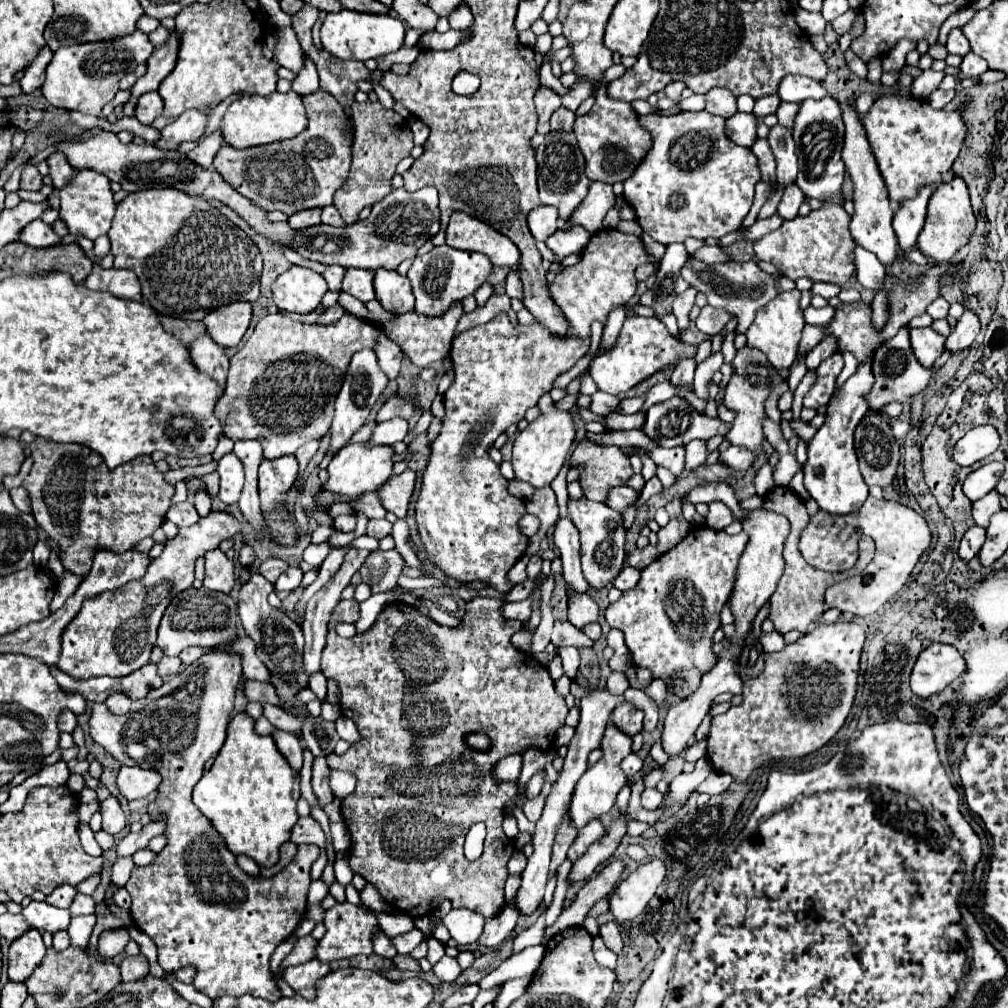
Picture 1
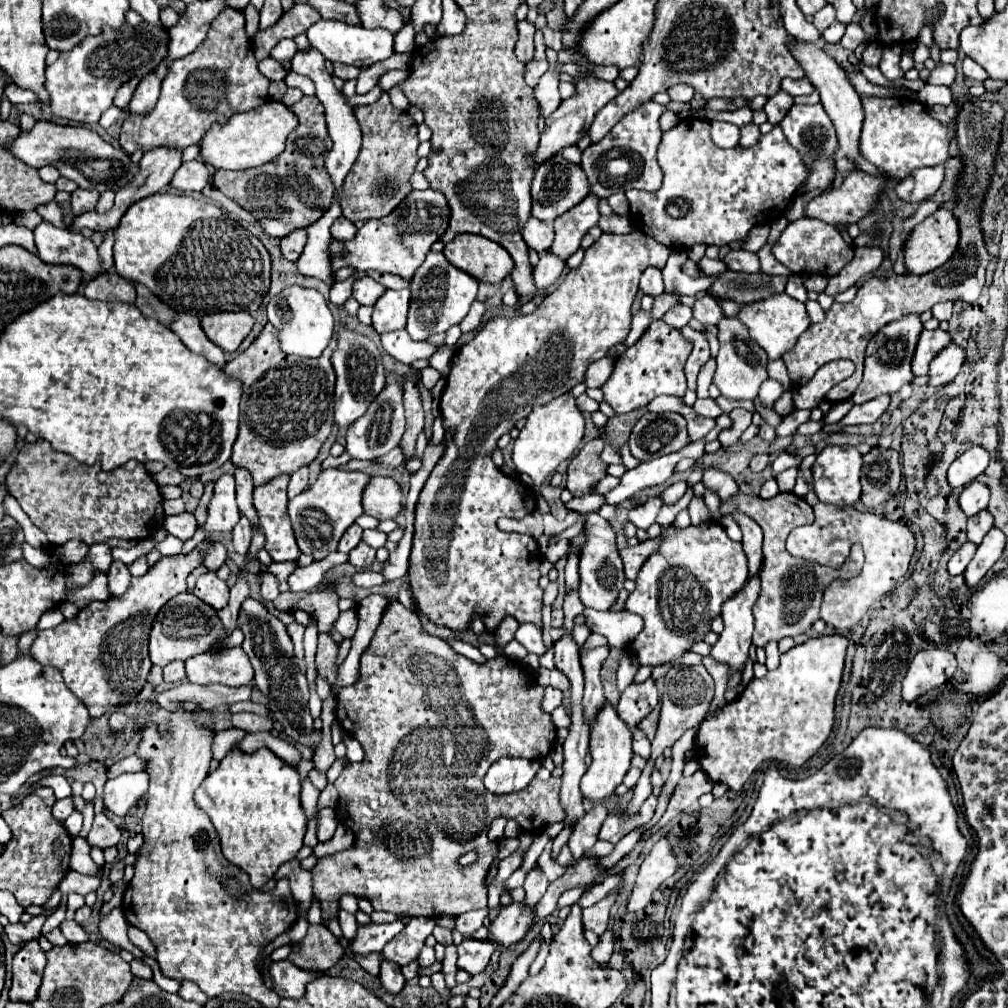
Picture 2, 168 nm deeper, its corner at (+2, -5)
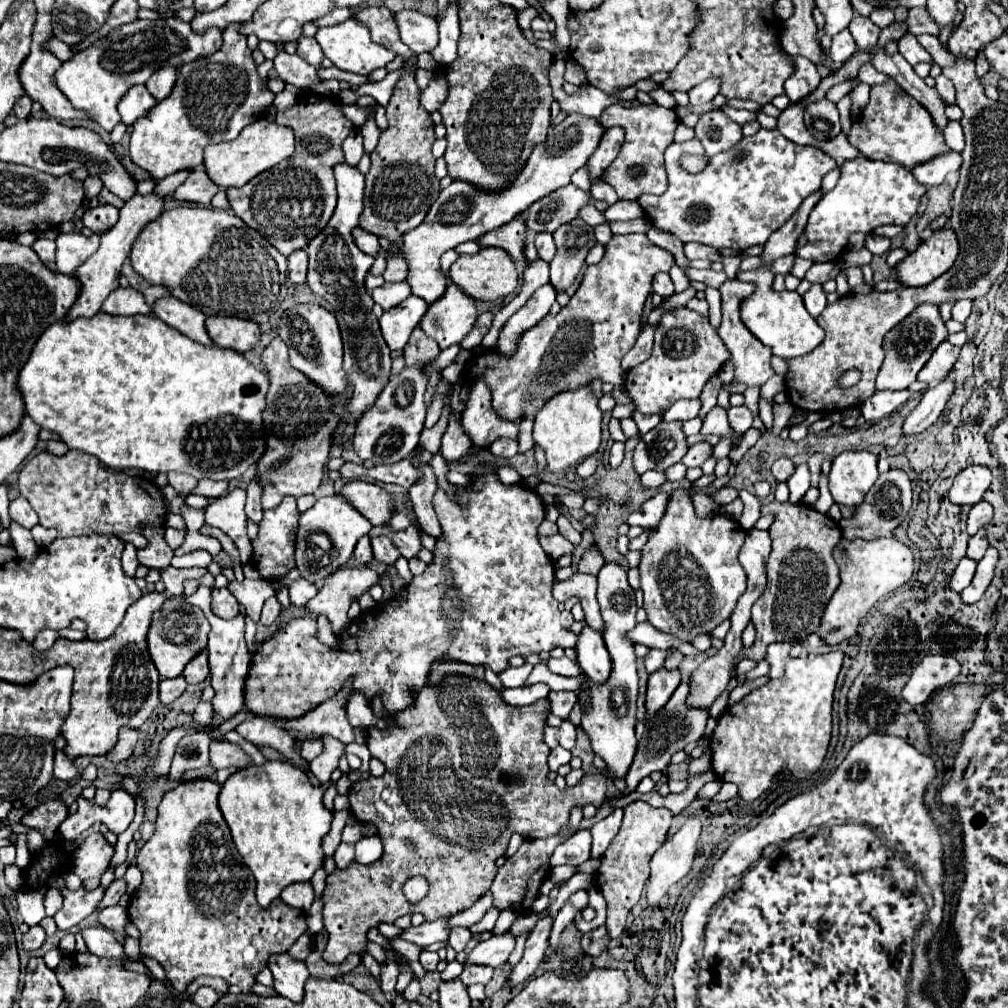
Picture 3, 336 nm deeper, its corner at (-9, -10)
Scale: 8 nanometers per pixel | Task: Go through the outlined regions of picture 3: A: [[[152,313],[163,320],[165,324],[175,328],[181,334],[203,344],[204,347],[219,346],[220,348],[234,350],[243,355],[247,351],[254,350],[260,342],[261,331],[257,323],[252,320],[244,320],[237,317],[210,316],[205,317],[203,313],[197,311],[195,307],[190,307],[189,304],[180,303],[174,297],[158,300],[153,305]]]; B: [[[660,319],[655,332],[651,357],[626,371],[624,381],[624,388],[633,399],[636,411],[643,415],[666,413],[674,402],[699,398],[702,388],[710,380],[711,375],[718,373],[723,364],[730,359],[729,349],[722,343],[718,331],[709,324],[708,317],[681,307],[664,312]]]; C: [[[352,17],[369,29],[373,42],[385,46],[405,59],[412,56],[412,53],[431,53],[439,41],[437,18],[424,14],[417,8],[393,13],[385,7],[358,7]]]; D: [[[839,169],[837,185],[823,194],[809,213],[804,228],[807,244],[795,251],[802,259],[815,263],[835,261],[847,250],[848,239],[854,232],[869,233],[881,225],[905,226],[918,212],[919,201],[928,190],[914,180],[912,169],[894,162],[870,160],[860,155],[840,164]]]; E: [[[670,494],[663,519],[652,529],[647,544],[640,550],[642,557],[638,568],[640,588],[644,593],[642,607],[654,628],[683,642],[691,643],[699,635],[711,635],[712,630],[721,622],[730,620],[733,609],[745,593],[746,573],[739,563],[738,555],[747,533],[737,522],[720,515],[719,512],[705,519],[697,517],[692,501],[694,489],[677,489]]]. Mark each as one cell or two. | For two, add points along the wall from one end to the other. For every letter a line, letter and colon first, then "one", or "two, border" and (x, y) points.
A: two, border (206, 317), (204, 325), (215, 345)
B: one
C: two, border (394, 13), (392, 17), (397, 35), (412, 52)
D: one
E: one

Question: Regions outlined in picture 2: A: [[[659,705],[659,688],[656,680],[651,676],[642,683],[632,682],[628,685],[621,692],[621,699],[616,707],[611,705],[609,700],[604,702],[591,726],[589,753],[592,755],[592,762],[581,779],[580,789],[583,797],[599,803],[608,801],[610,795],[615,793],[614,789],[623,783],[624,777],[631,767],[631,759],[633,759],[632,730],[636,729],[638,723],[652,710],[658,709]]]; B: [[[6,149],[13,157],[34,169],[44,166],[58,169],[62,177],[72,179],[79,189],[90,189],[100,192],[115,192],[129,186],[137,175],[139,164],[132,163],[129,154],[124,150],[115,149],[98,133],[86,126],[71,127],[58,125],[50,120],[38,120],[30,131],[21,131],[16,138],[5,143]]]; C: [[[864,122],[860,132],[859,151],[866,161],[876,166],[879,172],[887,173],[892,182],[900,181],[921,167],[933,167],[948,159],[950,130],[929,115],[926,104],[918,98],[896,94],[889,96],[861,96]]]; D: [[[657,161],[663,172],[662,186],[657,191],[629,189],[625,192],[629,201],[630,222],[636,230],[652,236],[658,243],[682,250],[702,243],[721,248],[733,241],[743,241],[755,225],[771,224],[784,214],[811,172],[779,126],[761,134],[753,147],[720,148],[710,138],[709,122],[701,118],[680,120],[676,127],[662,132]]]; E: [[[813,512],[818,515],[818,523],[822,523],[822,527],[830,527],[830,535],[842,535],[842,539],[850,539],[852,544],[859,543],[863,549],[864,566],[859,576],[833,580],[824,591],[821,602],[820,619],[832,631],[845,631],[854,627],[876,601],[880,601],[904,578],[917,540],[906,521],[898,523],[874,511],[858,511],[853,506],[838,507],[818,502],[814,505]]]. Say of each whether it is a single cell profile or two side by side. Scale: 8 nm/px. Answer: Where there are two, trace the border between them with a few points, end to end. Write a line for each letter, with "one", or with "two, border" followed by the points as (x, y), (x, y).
A: two, border (616, 707), (619, 718), (628, 727), (633, 729)
B: one
C: one
D: one
E: one

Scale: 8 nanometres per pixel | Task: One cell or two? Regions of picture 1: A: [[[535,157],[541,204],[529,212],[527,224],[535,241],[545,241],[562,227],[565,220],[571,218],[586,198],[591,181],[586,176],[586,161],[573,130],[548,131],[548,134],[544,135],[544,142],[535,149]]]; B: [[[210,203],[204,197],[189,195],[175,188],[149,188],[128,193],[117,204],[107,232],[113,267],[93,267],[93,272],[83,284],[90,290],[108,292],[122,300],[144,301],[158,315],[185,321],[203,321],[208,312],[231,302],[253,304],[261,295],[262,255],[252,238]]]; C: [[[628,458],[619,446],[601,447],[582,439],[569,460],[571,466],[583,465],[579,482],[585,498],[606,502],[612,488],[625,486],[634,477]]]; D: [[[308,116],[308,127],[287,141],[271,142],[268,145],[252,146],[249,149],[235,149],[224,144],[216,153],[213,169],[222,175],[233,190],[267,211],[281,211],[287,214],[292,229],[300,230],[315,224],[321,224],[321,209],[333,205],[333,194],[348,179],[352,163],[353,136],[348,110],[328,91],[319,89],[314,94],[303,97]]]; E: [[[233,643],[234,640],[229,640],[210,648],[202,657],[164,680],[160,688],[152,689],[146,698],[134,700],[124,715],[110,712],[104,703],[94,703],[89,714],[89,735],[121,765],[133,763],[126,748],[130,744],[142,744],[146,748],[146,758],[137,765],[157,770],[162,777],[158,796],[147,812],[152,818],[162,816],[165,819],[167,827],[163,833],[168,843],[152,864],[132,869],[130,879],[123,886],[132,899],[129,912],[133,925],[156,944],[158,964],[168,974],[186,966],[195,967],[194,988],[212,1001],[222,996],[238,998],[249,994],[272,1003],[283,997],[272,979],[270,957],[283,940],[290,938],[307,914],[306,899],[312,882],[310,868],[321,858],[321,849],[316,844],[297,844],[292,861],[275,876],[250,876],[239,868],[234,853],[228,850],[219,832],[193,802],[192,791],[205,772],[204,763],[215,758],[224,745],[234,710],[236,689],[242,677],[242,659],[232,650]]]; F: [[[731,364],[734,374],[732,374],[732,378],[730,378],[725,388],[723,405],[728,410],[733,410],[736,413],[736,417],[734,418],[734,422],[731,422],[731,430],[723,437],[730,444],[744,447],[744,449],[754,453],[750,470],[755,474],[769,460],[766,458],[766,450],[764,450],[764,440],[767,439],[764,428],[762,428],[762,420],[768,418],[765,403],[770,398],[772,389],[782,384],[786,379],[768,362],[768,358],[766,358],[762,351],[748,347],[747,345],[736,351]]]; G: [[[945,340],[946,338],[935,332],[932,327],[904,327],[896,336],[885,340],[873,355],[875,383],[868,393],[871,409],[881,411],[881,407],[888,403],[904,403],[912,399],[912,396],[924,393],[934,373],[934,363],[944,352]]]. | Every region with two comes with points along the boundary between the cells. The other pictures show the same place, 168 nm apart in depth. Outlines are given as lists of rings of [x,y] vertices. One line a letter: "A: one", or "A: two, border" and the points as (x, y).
A: two, border (541, 204), (553, 205), (562, 223)
B: two, border (113, 267), (127, 268), (135, 275), (139, 281), (143, 300)
C: one
D: two, border (321, 208), (316, 206), (314, 208), (301, 209), (289, 216)
E: one
F: one
G: two, border (909, 329), (908, 338), (915, 359), (921, 365), (932, 369)

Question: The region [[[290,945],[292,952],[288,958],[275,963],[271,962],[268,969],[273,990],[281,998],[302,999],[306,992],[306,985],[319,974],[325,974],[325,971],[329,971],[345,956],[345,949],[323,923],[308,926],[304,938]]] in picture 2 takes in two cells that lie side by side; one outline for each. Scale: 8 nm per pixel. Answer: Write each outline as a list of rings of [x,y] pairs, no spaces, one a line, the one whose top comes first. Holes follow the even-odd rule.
[[[323,923],[308,926],[304,938],[290,945],[292,952],[287,959],[317,975],[325,974],[345,956],[345,949]]]
[[[288,959],[271,962],[269,968],[273,990],[281,998],[302,999],[306,985],[318,976],[312,971],[300,969]]]

